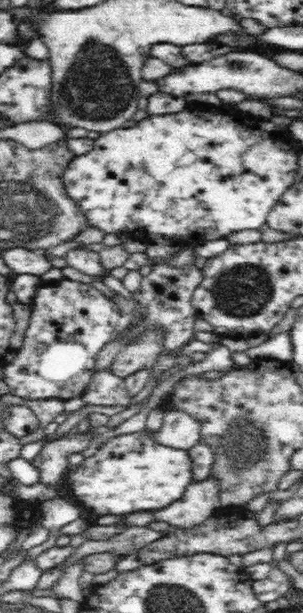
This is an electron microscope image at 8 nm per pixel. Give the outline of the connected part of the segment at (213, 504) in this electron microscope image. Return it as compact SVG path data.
M209 476L201 481L194 481L187 487L185 495L171 503L165 509L157 511L133 512L125 515L121 525L147 526L151 521L165 521L181 527L203 523L221 508L221 480Z

